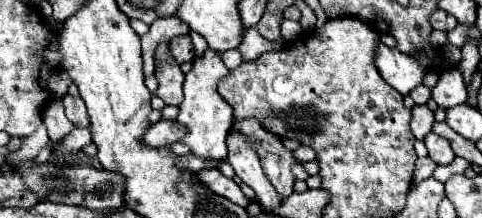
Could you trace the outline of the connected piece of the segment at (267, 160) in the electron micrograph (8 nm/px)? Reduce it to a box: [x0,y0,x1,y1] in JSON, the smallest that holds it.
[235,119,295,197]

